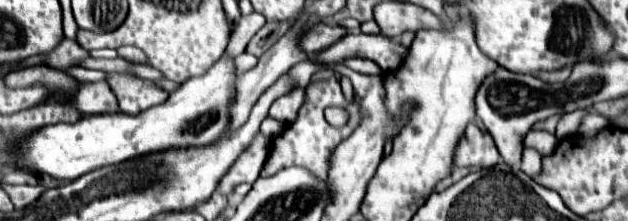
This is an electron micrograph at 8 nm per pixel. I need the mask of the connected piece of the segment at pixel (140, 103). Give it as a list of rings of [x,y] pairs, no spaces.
[[[106,73],[106,83],[118,95],[120,111],[138,115],[140,111],[160,105],[168,99],[168,91],[160,89],[154,81],[140,79],[132,73]]]

